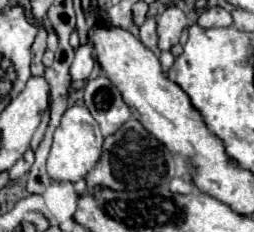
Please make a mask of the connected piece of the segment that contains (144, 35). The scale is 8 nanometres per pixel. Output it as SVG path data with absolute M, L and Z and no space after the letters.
M147 18L145 20L145 24L141 26L141 34L139 34L139 38L141 38L141 42L155 54L155 56L159 56L161 54L161 50L159 50L159 46L157 46L157 32L155 32L155 18Z

